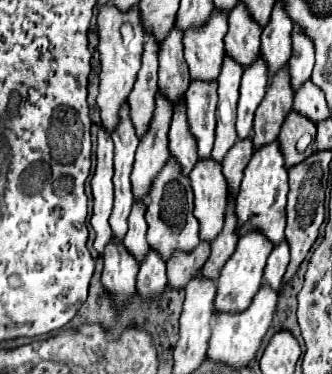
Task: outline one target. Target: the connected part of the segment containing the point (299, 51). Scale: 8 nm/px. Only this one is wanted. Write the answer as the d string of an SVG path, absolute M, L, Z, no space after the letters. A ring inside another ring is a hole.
M301 25L293 27L291 39L293 39L293 53L289 59L289 73L291 73L291 85L297 91L297 87L311 77L315 63L315 49L313 49L313 41L305 37Z

